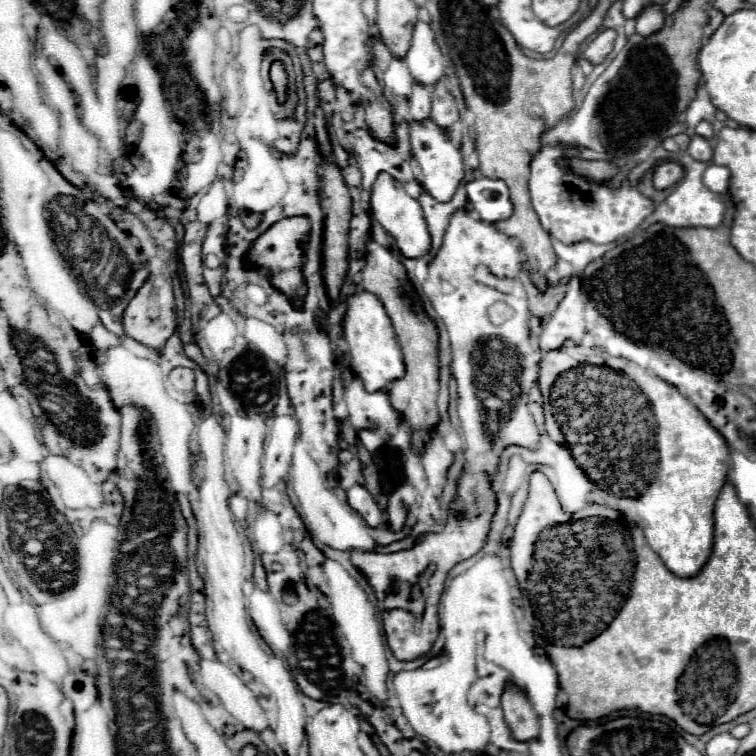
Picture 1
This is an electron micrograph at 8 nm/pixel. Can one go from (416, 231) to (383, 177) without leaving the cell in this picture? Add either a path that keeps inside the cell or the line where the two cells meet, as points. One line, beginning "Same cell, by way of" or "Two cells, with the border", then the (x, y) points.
Same cell, by way of (401, 202)

